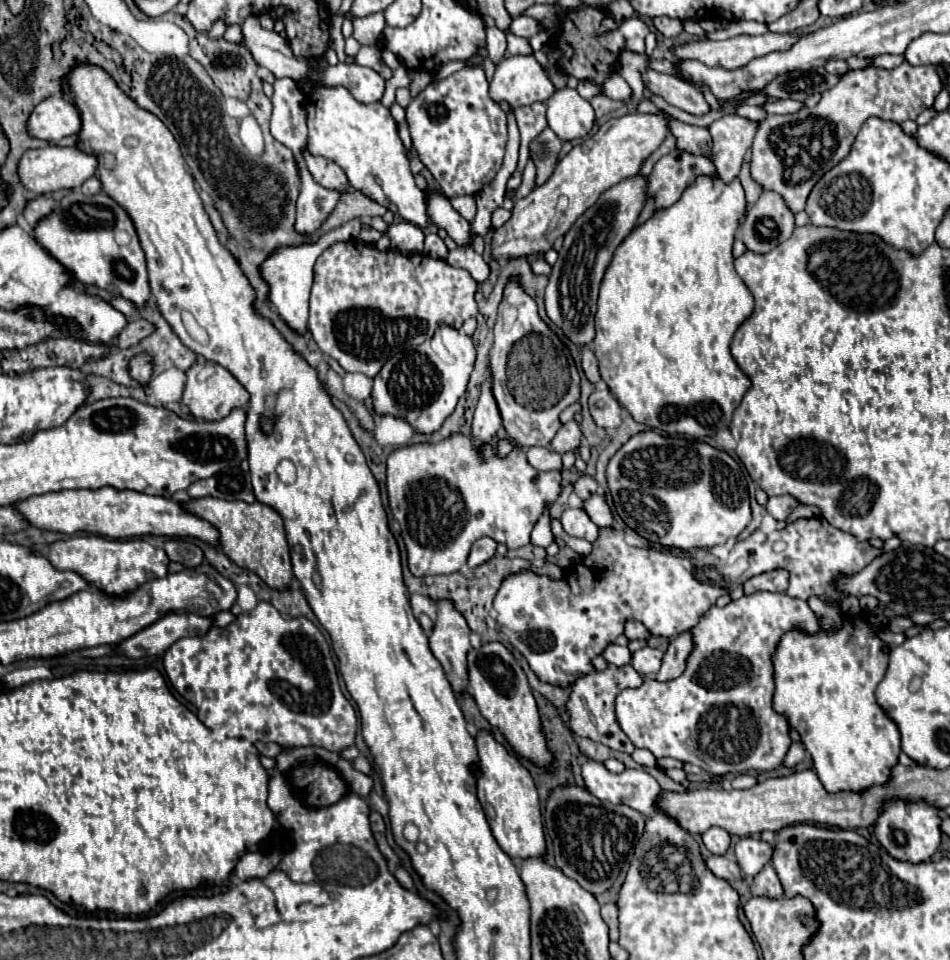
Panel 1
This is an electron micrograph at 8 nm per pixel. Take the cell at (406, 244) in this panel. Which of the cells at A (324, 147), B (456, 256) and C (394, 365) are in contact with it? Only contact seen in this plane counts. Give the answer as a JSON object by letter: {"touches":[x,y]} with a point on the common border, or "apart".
{"A":{"touches":[410,222]},"B":"apart","C":"apart"}

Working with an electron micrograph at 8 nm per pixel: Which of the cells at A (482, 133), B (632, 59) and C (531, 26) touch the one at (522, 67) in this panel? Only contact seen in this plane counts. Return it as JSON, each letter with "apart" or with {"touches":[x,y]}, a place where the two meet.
{"A":{"touches":[490,96]},"B":"apart","C":"apart"}

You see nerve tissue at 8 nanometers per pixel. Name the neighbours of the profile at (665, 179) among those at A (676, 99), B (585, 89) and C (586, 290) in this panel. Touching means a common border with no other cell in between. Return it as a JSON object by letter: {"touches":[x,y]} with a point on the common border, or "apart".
{"A":"apart","B":"apart","C":{"touches":[647,186]}}

